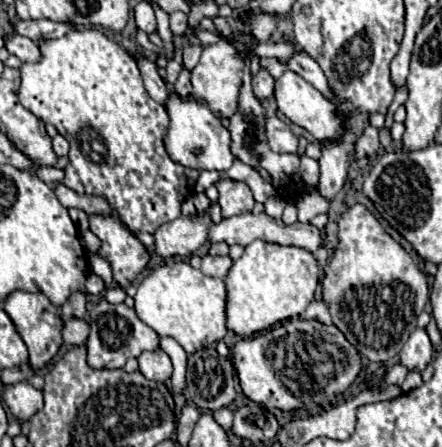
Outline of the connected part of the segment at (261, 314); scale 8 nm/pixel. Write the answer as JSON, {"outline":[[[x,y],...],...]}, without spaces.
{"outline":[[[252,241],[244,249],[244,255],[230,267],[224,283],[226,327],[240,337],[250,337],[278,321],[300,315],[308,307],[318,285],[318,263],[306,249]]]}

